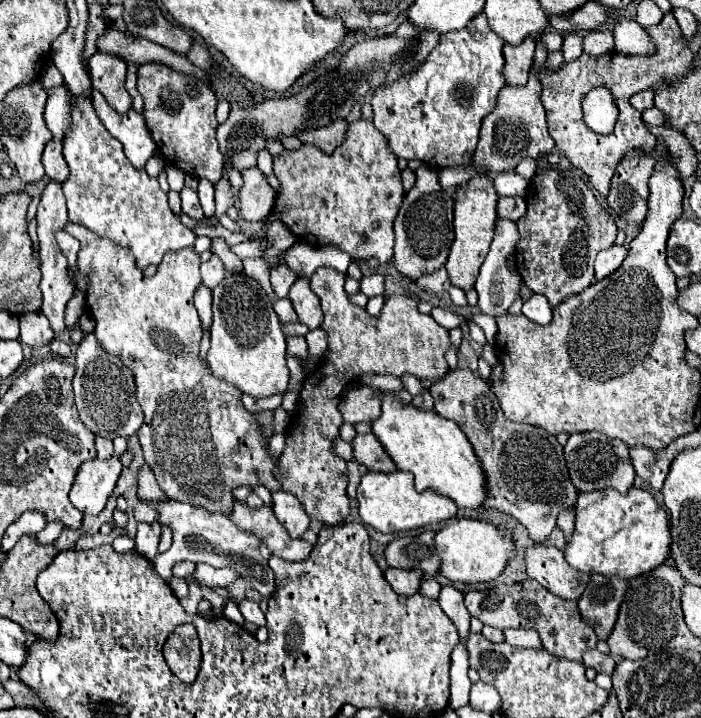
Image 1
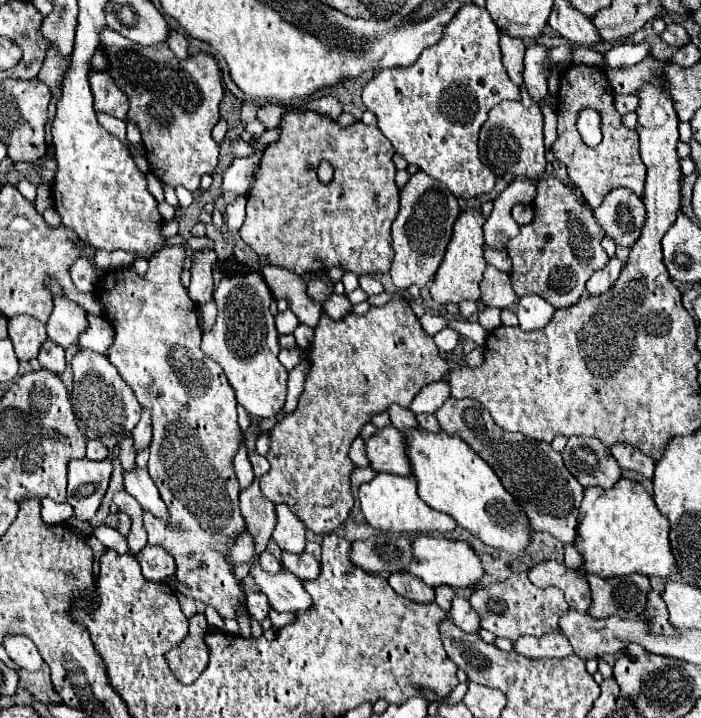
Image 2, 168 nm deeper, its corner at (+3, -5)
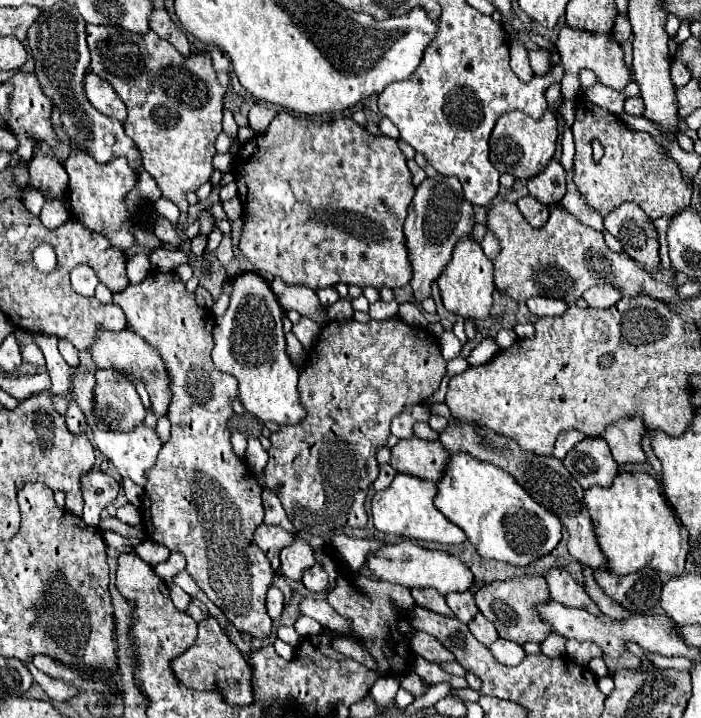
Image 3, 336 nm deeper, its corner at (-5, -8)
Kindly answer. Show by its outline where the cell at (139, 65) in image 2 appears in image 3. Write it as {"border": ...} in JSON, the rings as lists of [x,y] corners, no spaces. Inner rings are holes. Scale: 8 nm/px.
{"border":[[[87,24],[87,44],[91,50],[89,70],[107,80],[119,98],[127,104],[129,116],[125,120],[125,132],[135,140],[143,156],[143,168],[155,178],[163,196],[175,202],[181,212],[187,212],[187,192],[195,192],[201,184],[209,182],[213,174],[213,156],[217,154],[215,138],[221,134],[223,96],[229,84],[229,72],[215,72],[209,52],[183,58],[155,32],[141,36],[125,32],[117,26]]]}

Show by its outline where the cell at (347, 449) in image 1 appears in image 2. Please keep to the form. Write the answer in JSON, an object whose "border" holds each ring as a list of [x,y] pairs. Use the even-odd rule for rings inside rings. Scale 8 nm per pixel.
{"border":[[[357,437],[351,445],[351,451],[349,451],[349,457],[351,461],[357,465],[357,467],[369,467],[369,457],[365,453],[365,443],[361,437]]]}

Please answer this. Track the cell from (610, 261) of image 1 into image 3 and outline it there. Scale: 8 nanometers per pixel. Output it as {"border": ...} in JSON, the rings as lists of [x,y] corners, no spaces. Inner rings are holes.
{"border":[[[613,284],[595,286],[595,288],[589,288],[583,294],[583,298],[593,308],[611,308],[621,298],[621,290],[617,286],[613,286]]]}

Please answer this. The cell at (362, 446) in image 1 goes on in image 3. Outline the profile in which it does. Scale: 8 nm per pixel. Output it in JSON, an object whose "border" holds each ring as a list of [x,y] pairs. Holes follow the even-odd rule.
{"border":[[[411,436],[399,440],[391,448],[389,464],[401,474],[437,482],[441,476],[441,466],[445,466],[445,458],[449,458],[449,454],[441,442]]]}

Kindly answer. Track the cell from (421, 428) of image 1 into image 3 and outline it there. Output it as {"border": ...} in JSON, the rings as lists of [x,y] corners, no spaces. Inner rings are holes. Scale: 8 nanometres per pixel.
{"border":[[[451,452],[437,494],[433,498],[439,512],[457,524],[487,560],[501,560],[513,566],[527,566],[549,554],[561,540],[561,522],[541,508],[507,472],[481,462],[465,452]]]}

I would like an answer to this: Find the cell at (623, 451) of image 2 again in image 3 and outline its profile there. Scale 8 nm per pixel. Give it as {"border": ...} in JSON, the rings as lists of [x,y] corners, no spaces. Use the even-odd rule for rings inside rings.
{"border":[[[619,420],[607,428],[603,438],[609,444],[617,464],[647,462],[641,450],[641,420]]]}

